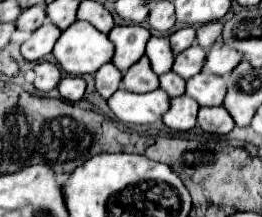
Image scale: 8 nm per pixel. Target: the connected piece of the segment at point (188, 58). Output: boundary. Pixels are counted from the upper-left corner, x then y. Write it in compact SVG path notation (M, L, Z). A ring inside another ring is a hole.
M193 45L185 51L181 51L179 55L175 55L175 63L173 63L173 71L177 75L181 75L183 79L189 79L193 75L197 75L203 67L205 61L205 51L199 45Z

